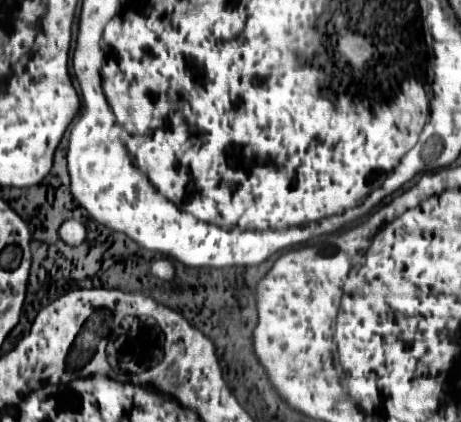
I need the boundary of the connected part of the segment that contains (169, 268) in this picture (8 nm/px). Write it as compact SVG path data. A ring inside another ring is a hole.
M161 257L151 265L151 273L163 281L173 281L175 279L175 269L173 262L167 257Z

